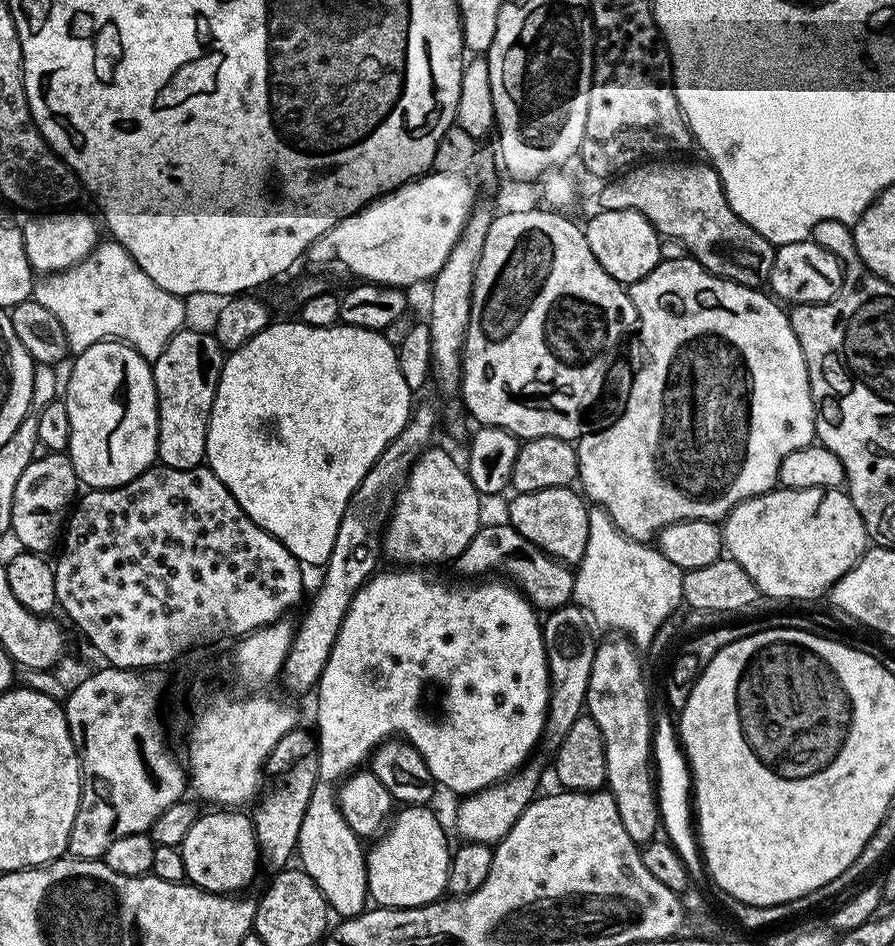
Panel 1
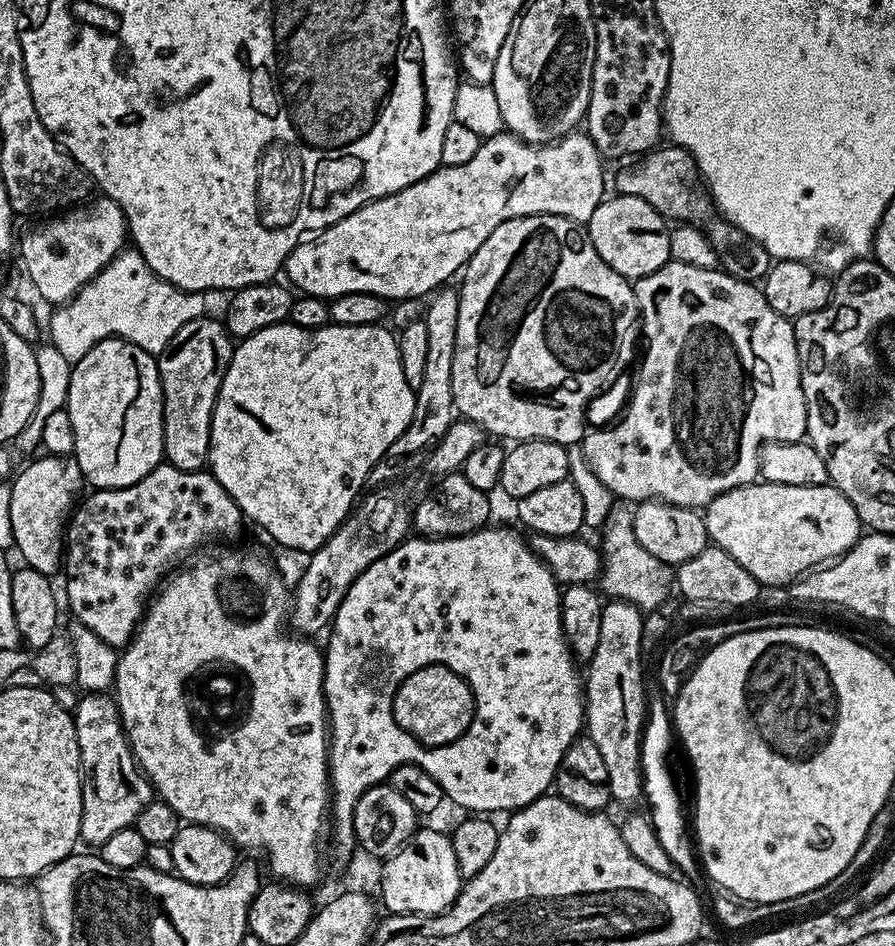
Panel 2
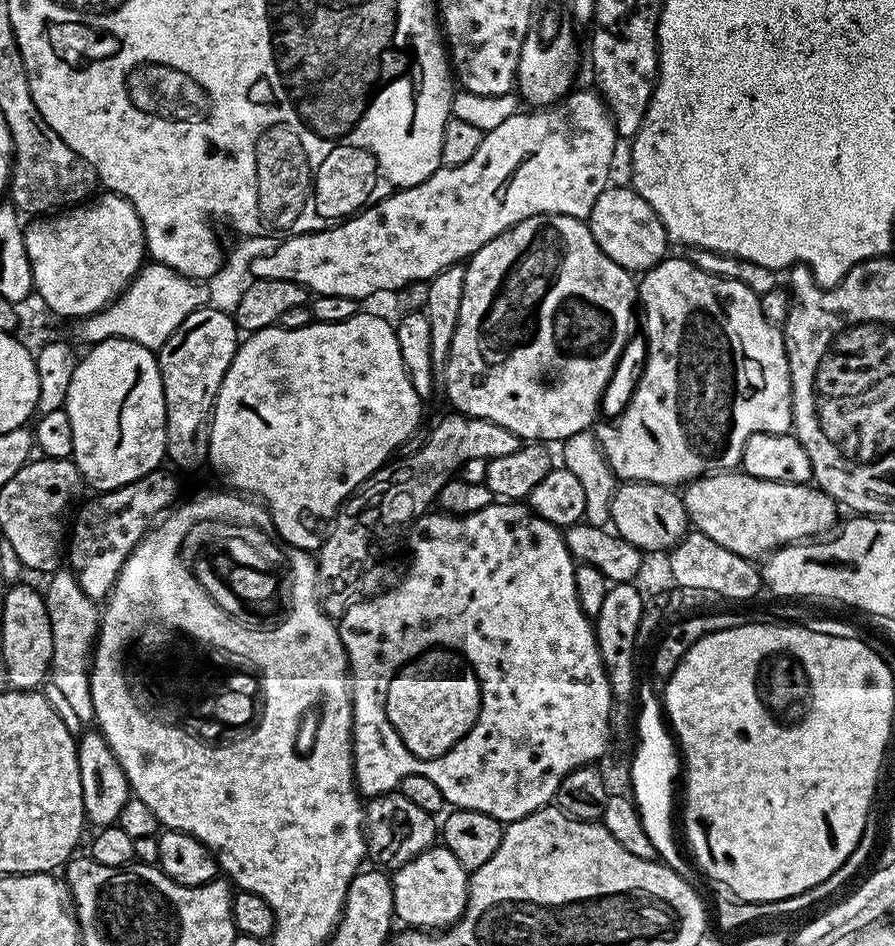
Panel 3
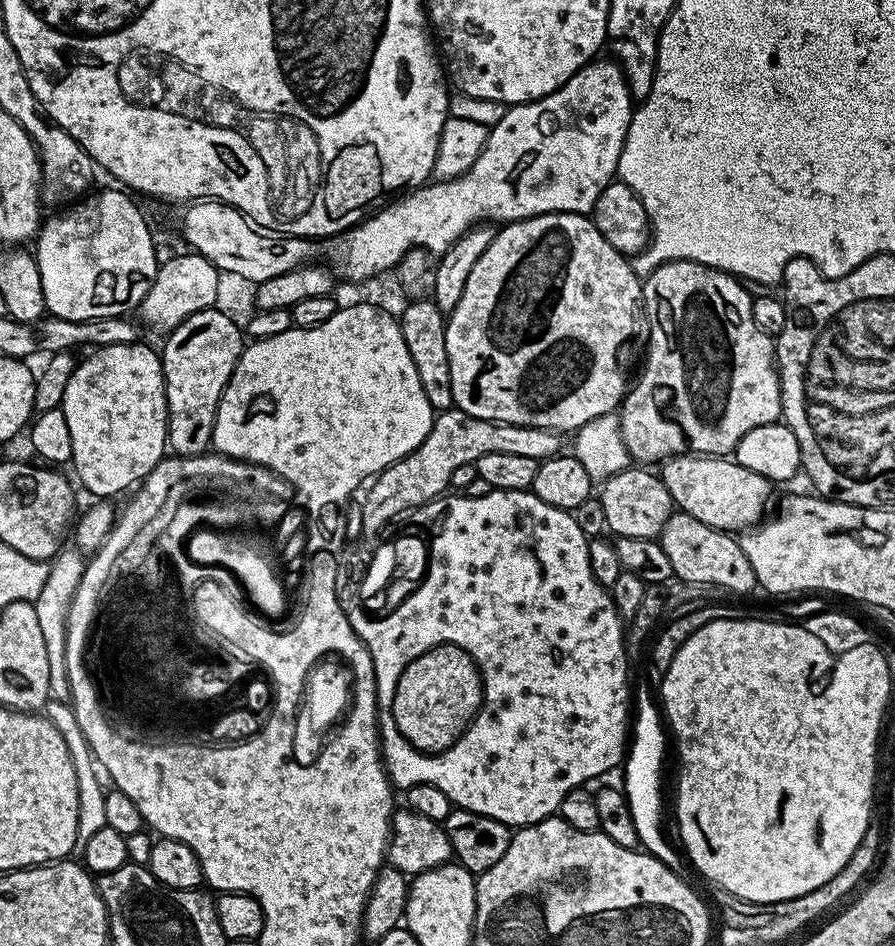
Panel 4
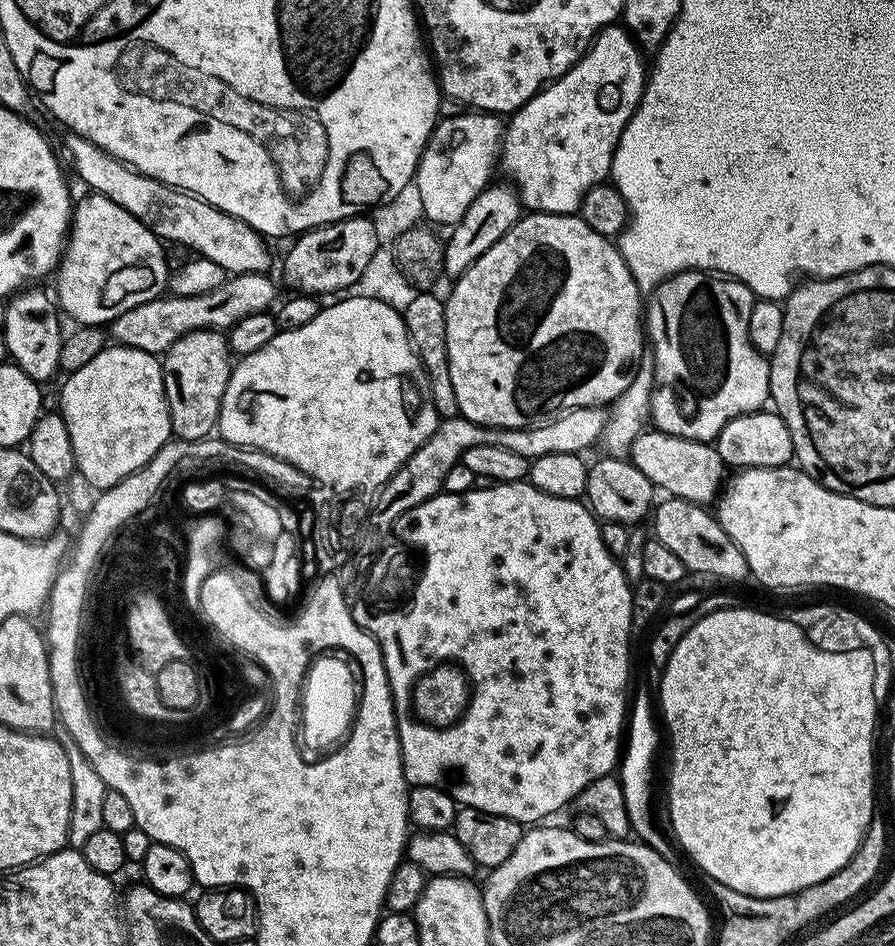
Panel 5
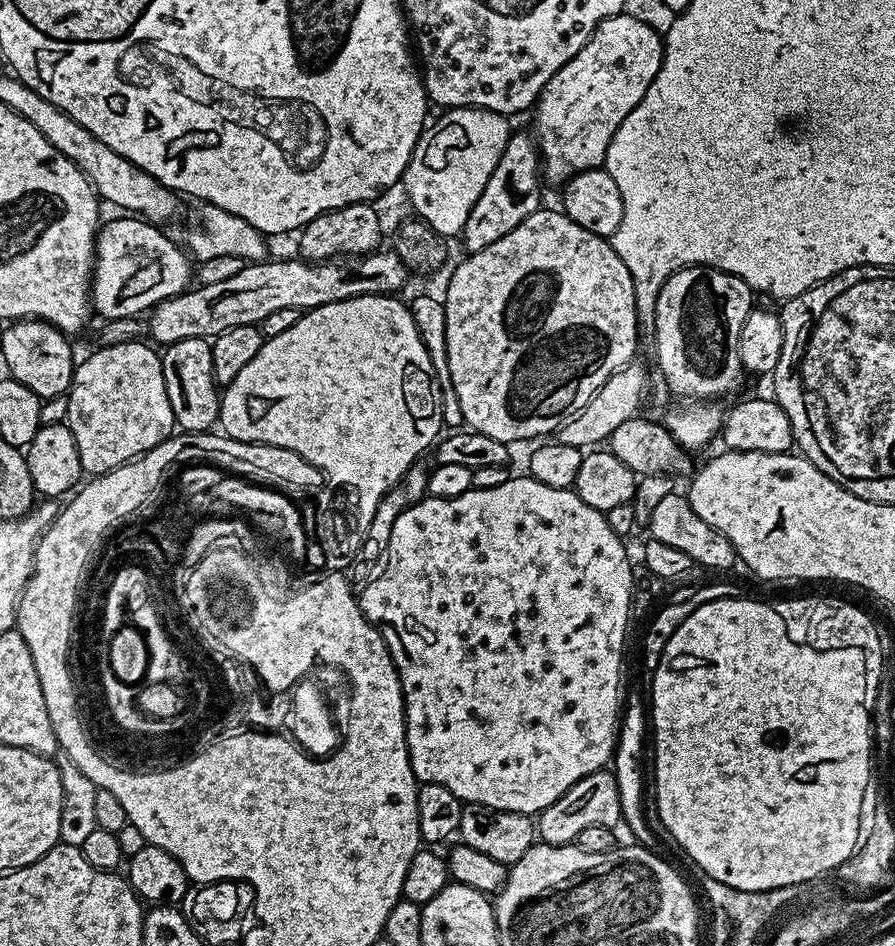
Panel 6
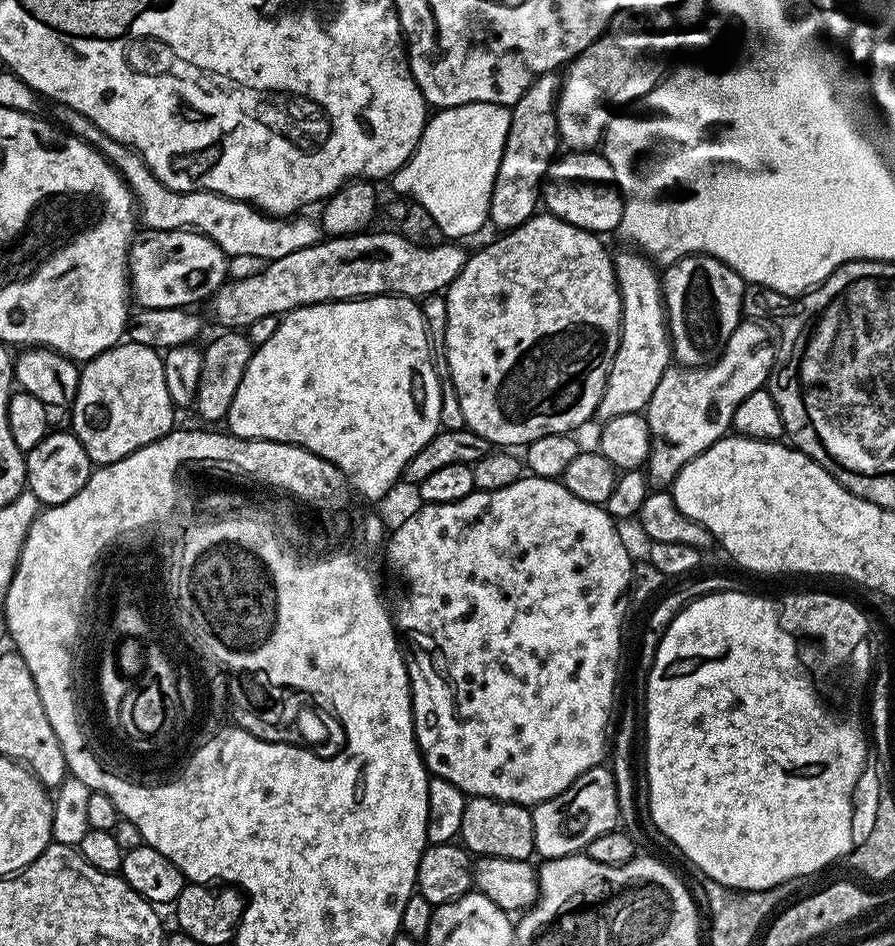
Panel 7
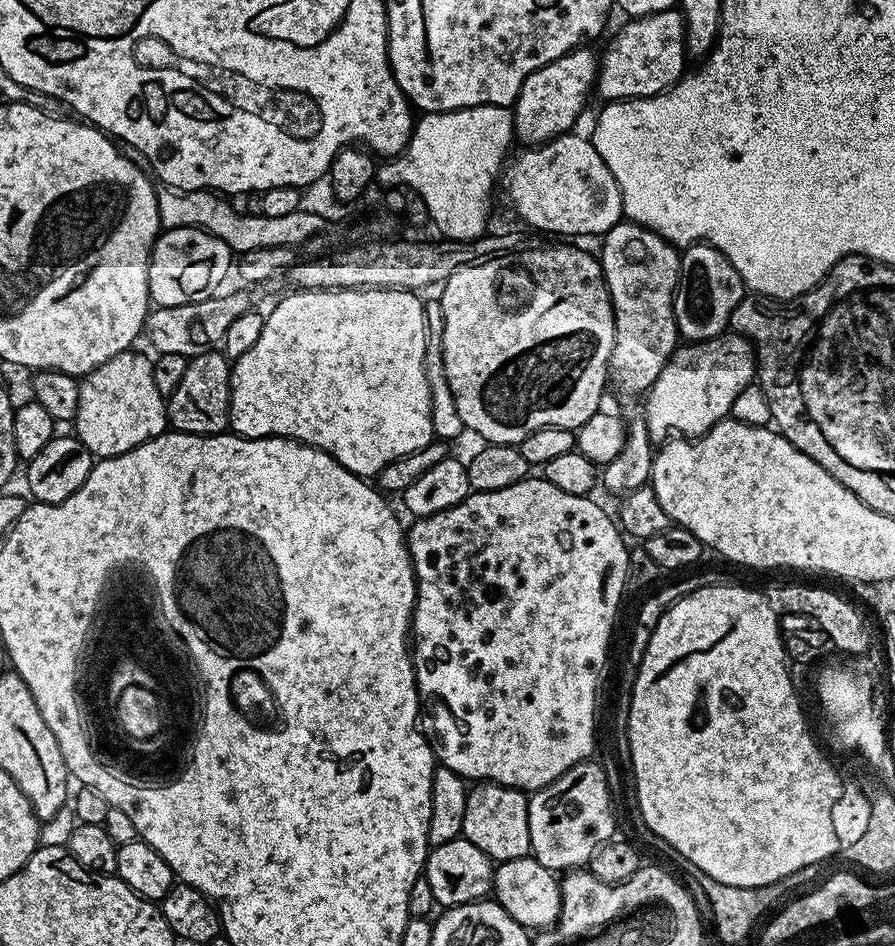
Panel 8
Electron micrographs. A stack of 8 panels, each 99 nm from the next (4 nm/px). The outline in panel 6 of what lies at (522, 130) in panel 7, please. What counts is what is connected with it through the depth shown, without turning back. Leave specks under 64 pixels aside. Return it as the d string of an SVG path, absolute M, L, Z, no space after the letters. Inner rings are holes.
M513 131L502 150L502 158L498 158L498 166L494 166L494 174L490 174L490 182L486 182L486 190L474 202L474 210L470 210L470 218L466 218L466 226L462 233L464 252L471 254L498 242L510 230L514 230L530 214L541 207L540 184L542 185L542 161L538 145L531 135Z

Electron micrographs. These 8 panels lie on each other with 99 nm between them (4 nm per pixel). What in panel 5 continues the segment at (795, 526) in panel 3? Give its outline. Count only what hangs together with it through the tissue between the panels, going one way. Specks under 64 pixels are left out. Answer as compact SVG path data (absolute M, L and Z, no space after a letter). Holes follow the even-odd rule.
M645 430L634 442L630 459L634 466L638 466L638 470L642 470L642 474L646 474L646 478L652 480L653 485L659 491L661 488L664 494L677 500L689 500L705 506L711 505L721 495L722 485L725 483L726 466L718 454L718 450L711 443L703 440L687 440L681 436L671 436L659 430Z

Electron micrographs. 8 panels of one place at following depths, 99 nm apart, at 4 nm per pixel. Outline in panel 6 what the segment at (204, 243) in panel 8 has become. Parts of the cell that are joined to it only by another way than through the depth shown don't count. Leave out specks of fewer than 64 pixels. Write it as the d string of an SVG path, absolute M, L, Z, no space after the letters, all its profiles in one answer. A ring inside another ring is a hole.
M118 216L118 219L112 220L110 222L105 221L101 228L97 231L96 239L96 250L94 253L94 265L93 265L93 278L90 282L90 302L93 308L93 311L96 311L102 315L103 319L112 320L120 319L122 317L137 317L146 311L154 308L156 305L160 304L164 300L168 300L172 296L178 295L180 292L185 291L189 287L190 281L188 279L193 279L194 268L190 263L190 256L187 251L182 247L179 248L178 245L174 244L164 233L163 229L160 229L157 225L151 224L148 221L141 220L139 217L133 216Z

